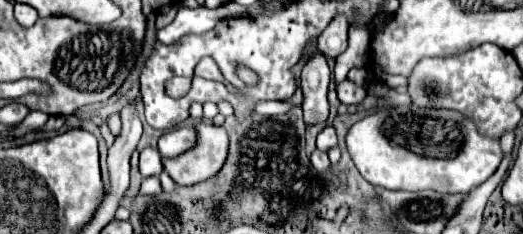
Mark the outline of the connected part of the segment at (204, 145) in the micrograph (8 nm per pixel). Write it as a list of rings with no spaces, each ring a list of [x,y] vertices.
[[[201,122],[195,128],[199,132],[199,142],[193,150],[173,160],[163,158],[165,172],[181,186],[193,186],[209,176],[215,176],[215,172],[225,164],[227,156],[229,136],[223,126]]]

